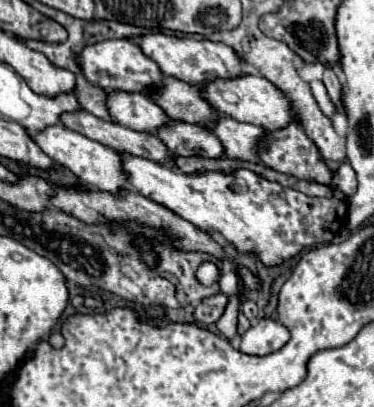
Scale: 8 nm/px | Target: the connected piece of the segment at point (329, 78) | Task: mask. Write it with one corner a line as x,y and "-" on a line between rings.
326,68
322,82
324,82
326,90
328,90
328,96
330,96
332,104
336,106
336,112
344,112
344,108
342,108
342,82
336,76
334,68

